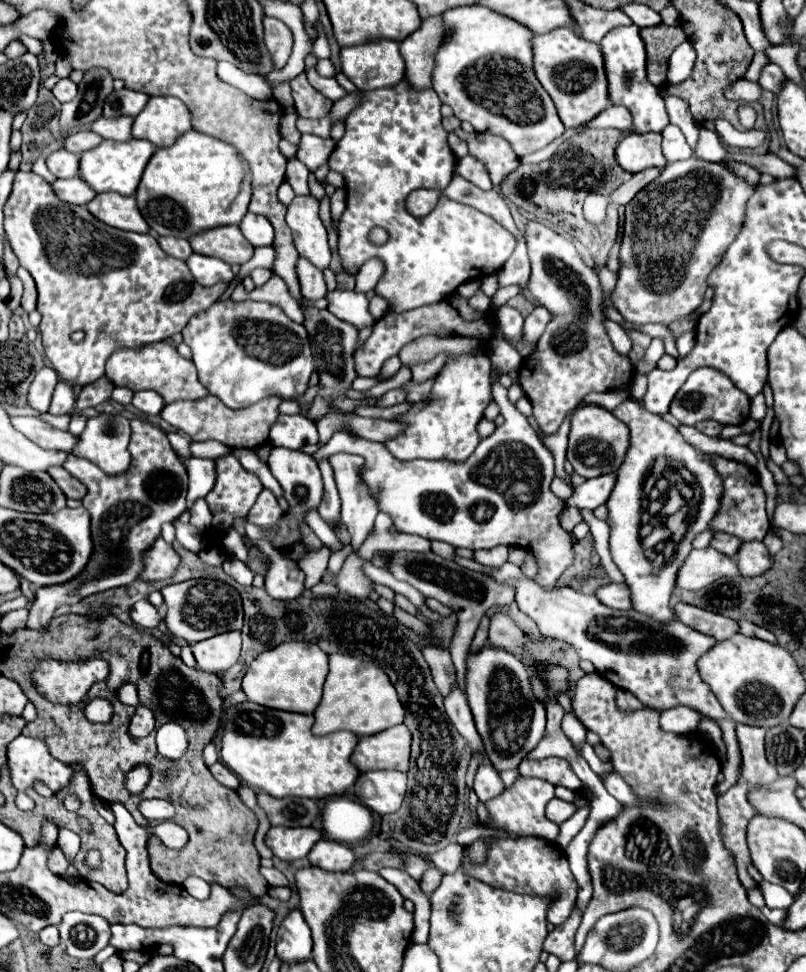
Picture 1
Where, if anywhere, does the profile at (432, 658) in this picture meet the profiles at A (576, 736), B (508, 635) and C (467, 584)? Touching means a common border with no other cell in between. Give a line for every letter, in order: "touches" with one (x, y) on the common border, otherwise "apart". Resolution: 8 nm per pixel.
A: apart
B: apart
C: touches (454, 667)

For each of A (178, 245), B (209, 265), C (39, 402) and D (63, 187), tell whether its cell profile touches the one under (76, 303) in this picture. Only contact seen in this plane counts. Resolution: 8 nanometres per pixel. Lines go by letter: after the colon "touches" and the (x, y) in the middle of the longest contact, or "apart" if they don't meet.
A: touches (167, 253)
B: touches (201, 283)
C: touches (54, 388)
D: touches (61, 199)

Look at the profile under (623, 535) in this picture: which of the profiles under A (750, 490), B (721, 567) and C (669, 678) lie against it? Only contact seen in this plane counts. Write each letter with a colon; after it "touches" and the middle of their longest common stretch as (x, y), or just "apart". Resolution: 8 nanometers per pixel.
A: touches (722, 487)
B: touches (679, 567)
C: touches (652, 617)

